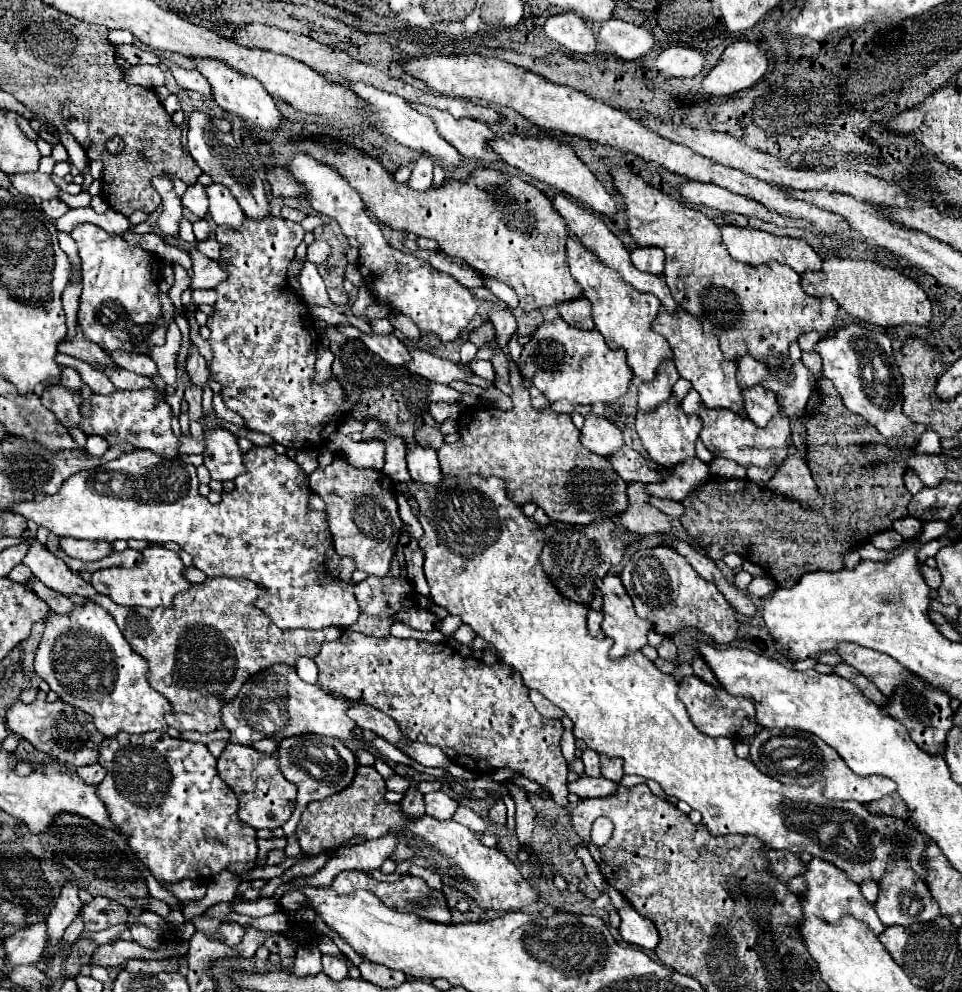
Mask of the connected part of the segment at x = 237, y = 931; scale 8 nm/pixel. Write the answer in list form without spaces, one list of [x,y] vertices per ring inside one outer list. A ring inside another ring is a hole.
[[[226,923],[226,925],[222,925],[217,937],[219,941],[228,945],[228,947],[236,947],[244,937],[244,929],[236,923]]]

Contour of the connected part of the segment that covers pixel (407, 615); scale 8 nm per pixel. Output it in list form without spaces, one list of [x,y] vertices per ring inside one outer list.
[[[420,607],[402,609],[402,611],[394,613],[392,619],[400,621],[404,625],[410,625],[414,629],[420,629],[420,631],[432,631],[432,629],[438,629],[438,625],[440,625],[440,621],[428,609],[420,609]]]

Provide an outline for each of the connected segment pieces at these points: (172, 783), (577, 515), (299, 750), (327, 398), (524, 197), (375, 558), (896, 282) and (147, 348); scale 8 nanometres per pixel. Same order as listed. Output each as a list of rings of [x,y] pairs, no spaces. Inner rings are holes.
[[[156,731],[142,735],[118,733],[100,745],[98,763],[106,769],[106,777],[98,785],[96,795],[104,801],[112,825],[158,883],[178,883],[184,879],[208,881],[234,863],[252,863],[256,859],[256,831],[240,821],[236,795],[218,777],[216,757],[206,745],[172,739],[168,733]]]
[[[492,301],[490,321],[494,323],[494,329],[496,329],[496,343],[510,363],[510,387],[514,391],[512,393],[514,409],[512,411],[500,411],[496,407],[472,407],[472,409],[466,407],[466,409],[462,409],[462,413],[458,417],[460,439],[456,443],[446,443],[444,447],[438,449],[438,461],[440,461],[442,473],[448,477],[470,477],[470,475],[480,475],[484,479],[498,477],[506,483],[508,497],[514,503],[524,505],[524,503],[536,501],[536,505],[544,509],[544,513],[550,517],[550,521],[564,521],[564,523],[572,523],[572,525],[590,525],[596,521],[610,519],[610,521],[618,523],[620,513],[624,513],[624,509],[628,509],[628,483],[624,483],[616,475],[616,471],[612,469],[608,459],[604,459],[604,457],[584,449],[584,445],[580,445],[580,431],[574,427],[570,415],[560,415],[560,413],[554,413],[552,409],[544,409],[544,411],[532,409],[528,387],[524,385],[520,371],[508,351],[508,343],[516,331],[516,319],[506,307],[500,307],[498,301]]]
[[[312,733],[296,735],[296,737],[288,737],[288,739],[280,741],[280,745],[276,749],[276,757],[280,761],[282,775],[298,787],[296,811],[282,825],[284,839],[288,839],[296,831],[296,825],[300,821],[300,813],[302,813],[304,805],[308,805],[314,799],[324,799],[332,793],[338,793],[340,789],[344,789],[344,785],[348,785],[348,781],[352,781],[354,771],[356,771],[356,757],[342,741],[324,737],[324,735],[312,735]]]
[[[246,217],[238,231],[218,227],[214,237],[222,247],[218,265],[228,273],[228,279],[218,283],[214,289],[218,299],[214,303],[216,315],[208,319],[208,343],[212,349],[208,369],[212,379],[222,385],[220,395],[224,403],[244,419],[247,428],[272,435],[272,439],[284,447],[316,449],[316,445],[324,445],[338,429],[340,419],[348,411],[348,403],[344,401],[342,389],[334,377],[324,385],[316,385],[312,381],[318,331],[308,305],[286,285],[286,271],[294,259],[296,247],[304,239],[304,229],[294,221],[278,217],[268,217],[268,221],[248,221]]]
[[[330,137],[306,139],[298,151],[334,165],[360,191],[366,207],[378,221],[390,229],[436,239],[444,253],[468,261],[480,273],[486,271],[506,281],[518,293],[520,309],[534,311],[582,297],[582,289],[572,279],[566,263],[566,241],[570,233],[564,217],[556,213],[552,201],[540,189],[520,177],[478,169],[470,181],[446,181],[438,189],[430,187],[418,193],[406,183],[396,183],[376,159]]]
[[[336,455],[328,467],[318,467],[310,475],[310,489],[326,503],[329,530],[340,557],[354,559],[356,569],[364,573],[386,577],[402,529],[392,479],[376,469],[350,467],[344,455]]]
[[[832,257],[820,271],[808,271],[802,277],[802,289],[812,297],[832,297],[838,305],[864,323],[878,327],[920,325],[928,327],[932,319],[932,303],[926,293],[902,273],[870,261],[854,261]]]
[[[82,223],[70,233],[78,243],[82,259],[84,289],[80,295],[78,323],[84,337],[104,351],[124,349],[128,353],[150,355],[152,347],[164,345],[166,319],[158,299],[158,279],[162,261],[136,245],[128,245],[124,239],[106,233],[104,229]]]

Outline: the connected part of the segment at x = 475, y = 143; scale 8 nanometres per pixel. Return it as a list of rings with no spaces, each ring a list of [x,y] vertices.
[[[416,105],[416,107],[422,113],[428,113],[432,121],[436,121],[436,127],[440,129],[442,137],[448,137],[448,141],[452,141],[452,145],[456,145],[456,149],[460,149],[464,157],[486,163],[500,161],[500,157],[488,145],[496,137],[496,133],[486,123],[474,119],[454,119],[446,111],[438,111],[434,107],[424,107],[424,105]]]

